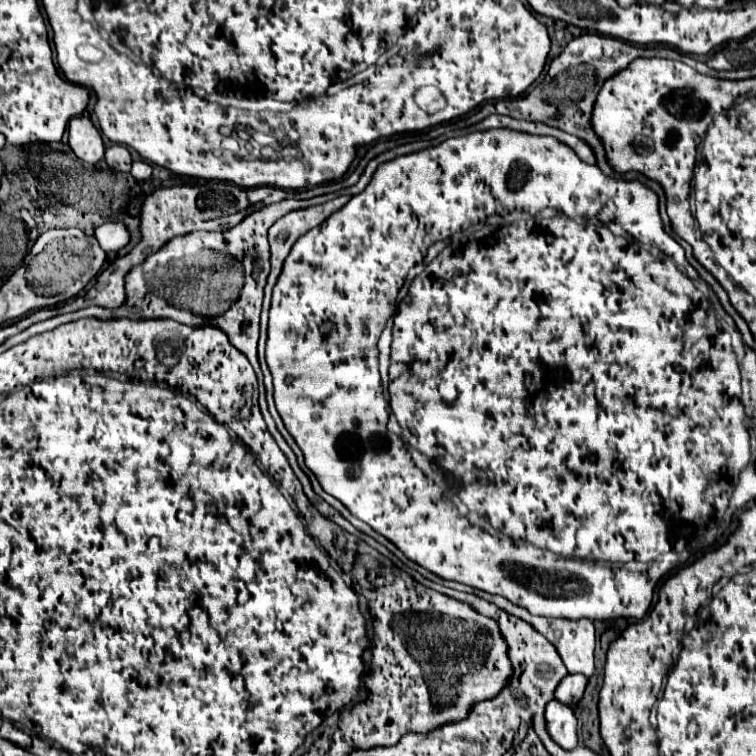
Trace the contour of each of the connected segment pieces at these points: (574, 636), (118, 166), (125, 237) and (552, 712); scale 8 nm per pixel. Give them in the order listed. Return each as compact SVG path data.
M492 594L492 602L498 608L502 608L502 610L506 610L506 612L510 612L510 614L522 618L522 620L526 620L540 634L544 634L556 646L556 650L558 650L558 654L560 654L560 658L566 664L570 674L584 674L586 678L590 678L594 674L594 642L596 642L596 638L594 638L594 624L588 618L580 618L578 622L570 622L566 618L538 618L538 616L530 616L528 610L522 610L518 606L514 606L512 602L506 602L506 598L498 598L494 594Z
M112 146L106 150L104 160L110 168L114 168L116 172L130 172L132 166L132 156L124 146Z
M108 222L94 230L94 236L104 252L118 252L130 240L130 234L122 222Z
M552 700L546 704L544 712L546 720L546 730L550 738L564 750L574 750L578 744L578 734L576 734L576 716L570 706L564 706L558 700Z

